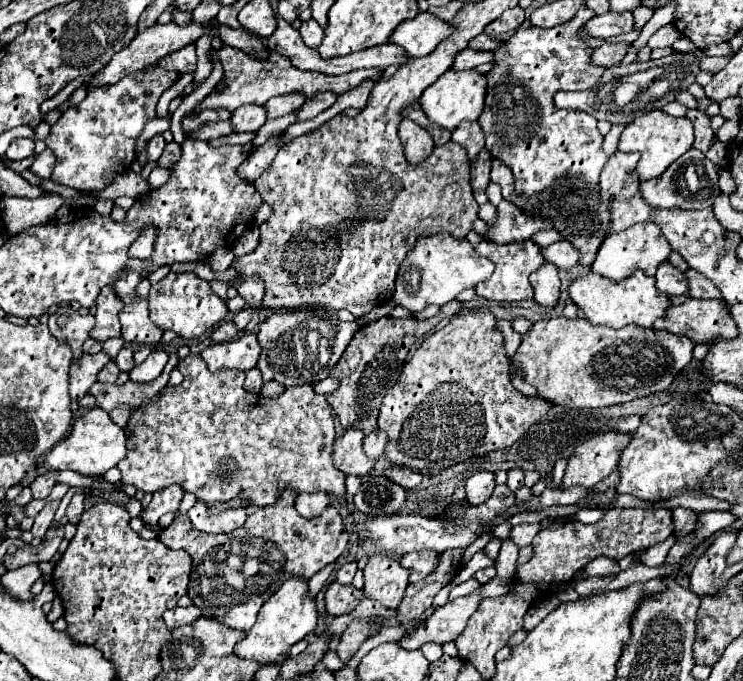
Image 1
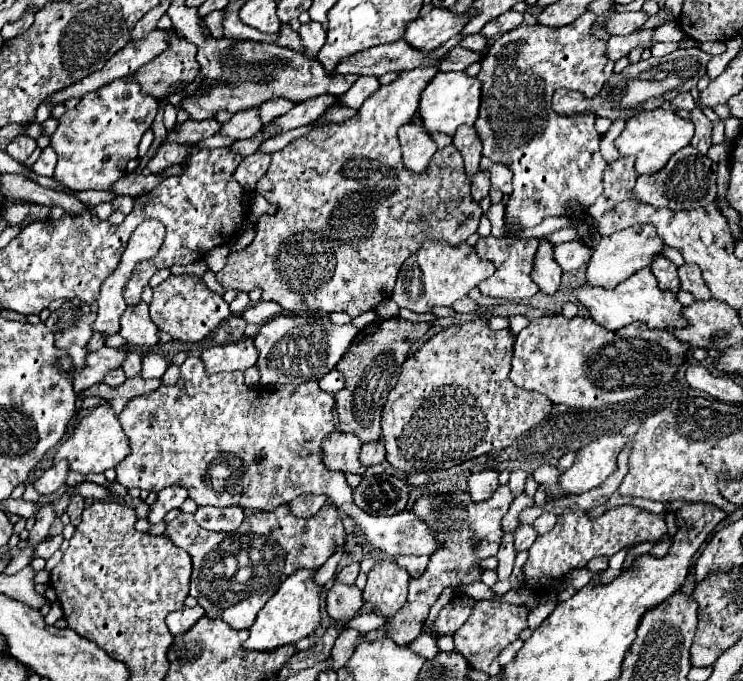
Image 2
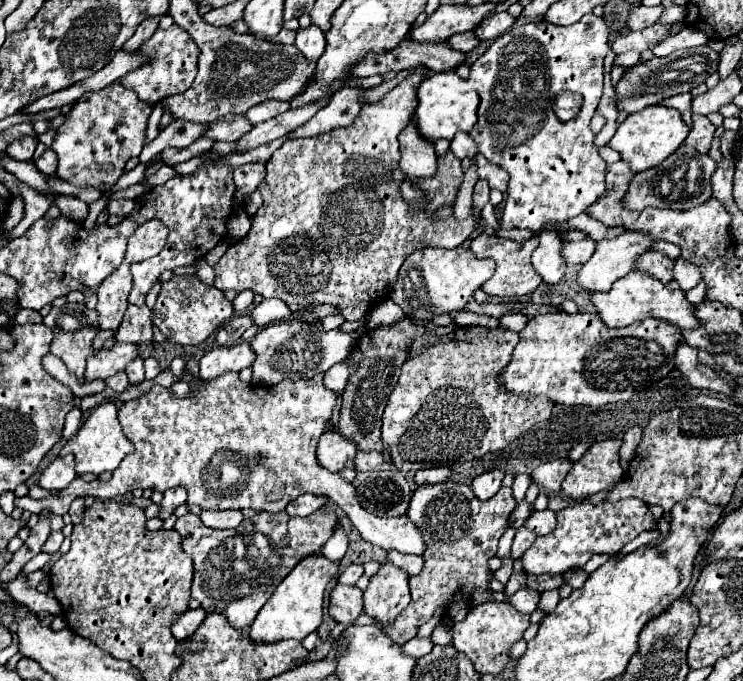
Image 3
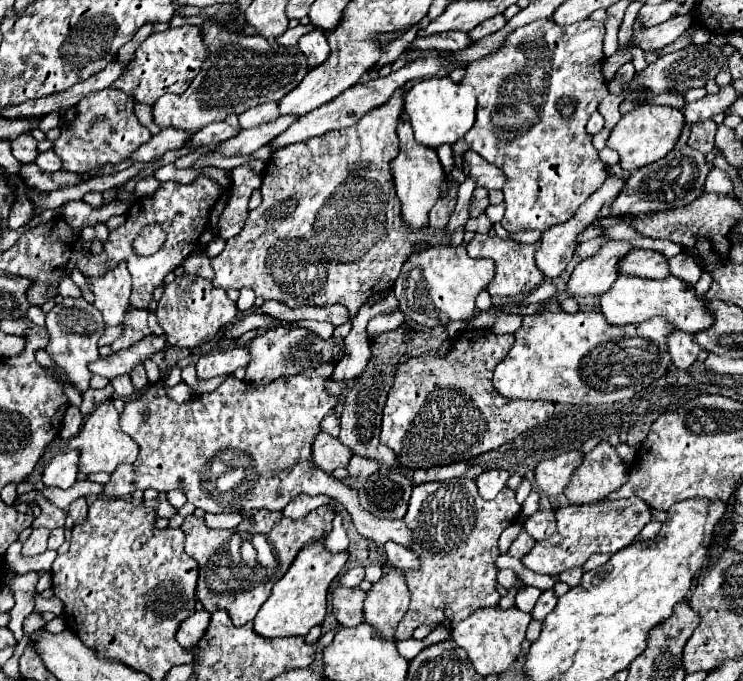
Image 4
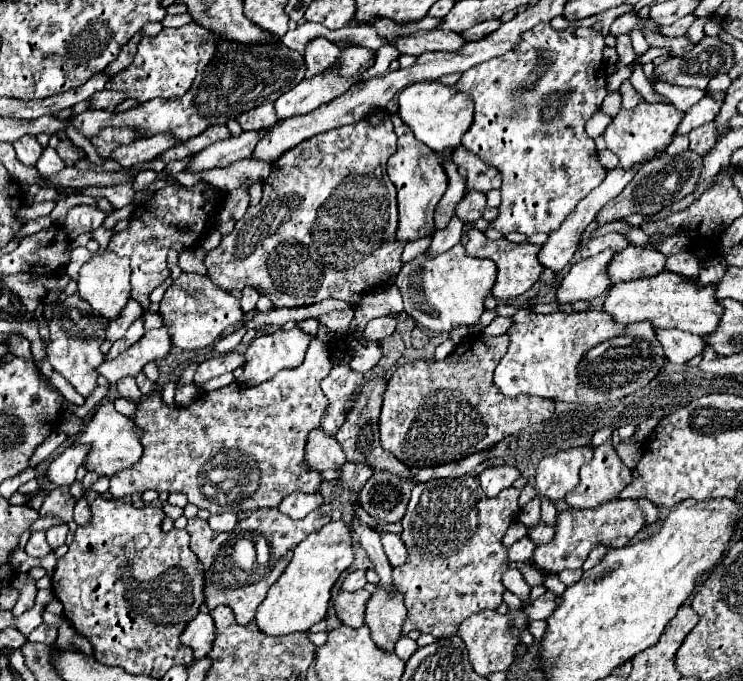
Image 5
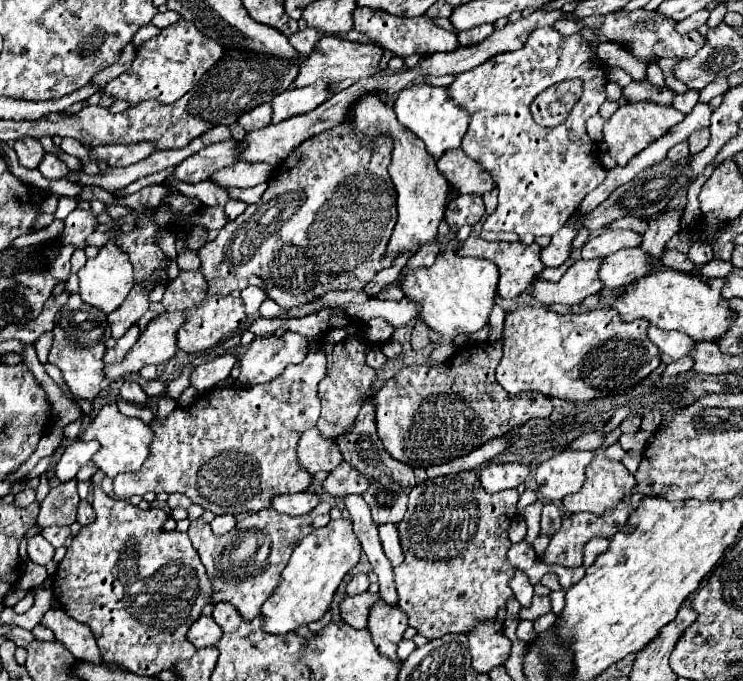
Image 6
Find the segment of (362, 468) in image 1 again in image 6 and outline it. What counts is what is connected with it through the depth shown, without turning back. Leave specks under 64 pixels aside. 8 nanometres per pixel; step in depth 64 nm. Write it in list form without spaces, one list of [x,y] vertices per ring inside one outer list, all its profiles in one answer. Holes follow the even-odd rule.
[[[310,428],[300,436],[298,442],[298,464],[310,472],[316,474],[318,470],[334,470],[342,462],[342,454],[336,444],[330,444],[330,440],[322,438],[318,428]]]

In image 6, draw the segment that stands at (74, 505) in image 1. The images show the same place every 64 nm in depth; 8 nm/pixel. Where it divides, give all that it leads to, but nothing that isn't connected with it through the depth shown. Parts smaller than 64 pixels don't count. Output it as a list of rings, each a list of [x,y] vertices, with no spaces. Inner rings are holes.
[[[80,500],[80,506],[78,506],[78,522],[82,526],[88,526],[94,522],[94,510],[92,510],[92,504],[88,500]]]

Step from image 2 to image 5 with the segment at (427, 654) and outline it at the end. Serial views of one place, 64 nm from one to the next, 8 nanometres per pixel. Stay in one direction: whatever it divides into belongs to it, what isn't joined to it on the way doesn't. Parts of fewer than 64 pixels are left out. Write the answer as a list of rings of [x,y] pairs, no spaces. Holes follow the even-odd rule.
[[[402,636],[400,640],[398,640],[398,644],[396,644],[396,654],[402,658],[402,660],[408,660],[412,654],[414,654],[414,650],[418,650],[418,644],[412,640],[412,638],[408,638],[408,636]]]

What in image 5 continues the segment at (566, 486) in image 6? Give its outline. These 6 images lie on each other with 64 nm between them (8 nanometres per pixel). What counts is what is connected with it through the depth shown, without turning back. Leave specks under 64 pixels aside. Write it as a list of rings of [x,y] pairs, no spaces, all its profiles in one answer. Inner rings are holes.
[[[562,450],[554,456],[540,460],[536,470],[536,488],[550,502],[562,500],[568,492],[576,490],[580,468],[592,460],[592,450]]]

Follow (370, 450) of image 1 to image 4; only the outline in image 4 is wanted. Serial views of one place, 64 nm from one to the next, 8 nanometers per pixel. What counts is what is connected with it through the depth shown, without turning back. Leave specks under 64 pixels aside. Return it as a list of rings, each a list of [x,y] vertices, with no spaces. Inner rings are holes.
[[[352,456],[346,470],[350,472],[350,478],[354,478],[356,482],[362,482],[362,480],[366,480],[366,476],[374,474],[378,468],[380,468],[380,464],[376,460],[366,460],[366,458],[360,458],[360,456]]]

